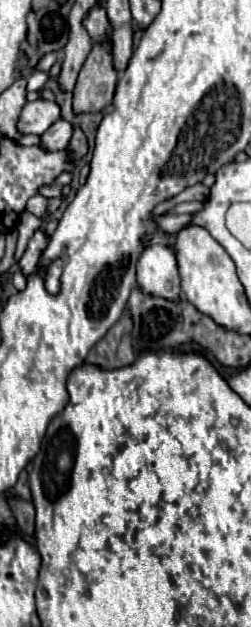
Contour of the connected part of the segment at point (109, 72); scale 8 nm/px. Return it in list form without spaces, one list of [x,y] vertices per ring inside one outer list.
[[[107,42],[107,44],[93,44],[93,50],[87,56],[87,60],[85,60],[85,64],[83,64],[81,72],[79,72],[79,78],[77,78],[77,84],[75,84],[75,90],[73,90],[73,110],[75,112],[103,110],[113,100],[119,72],[113,68],[109,46],[111,46],[111,42]]]

